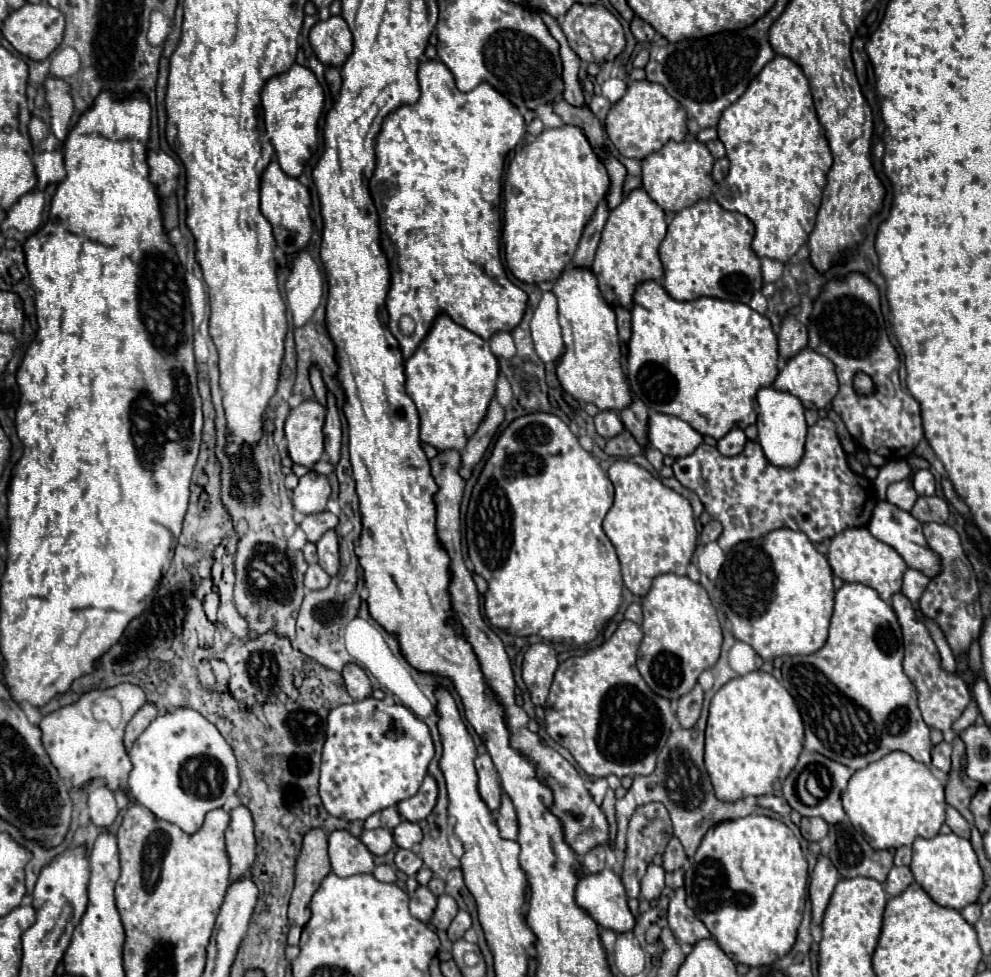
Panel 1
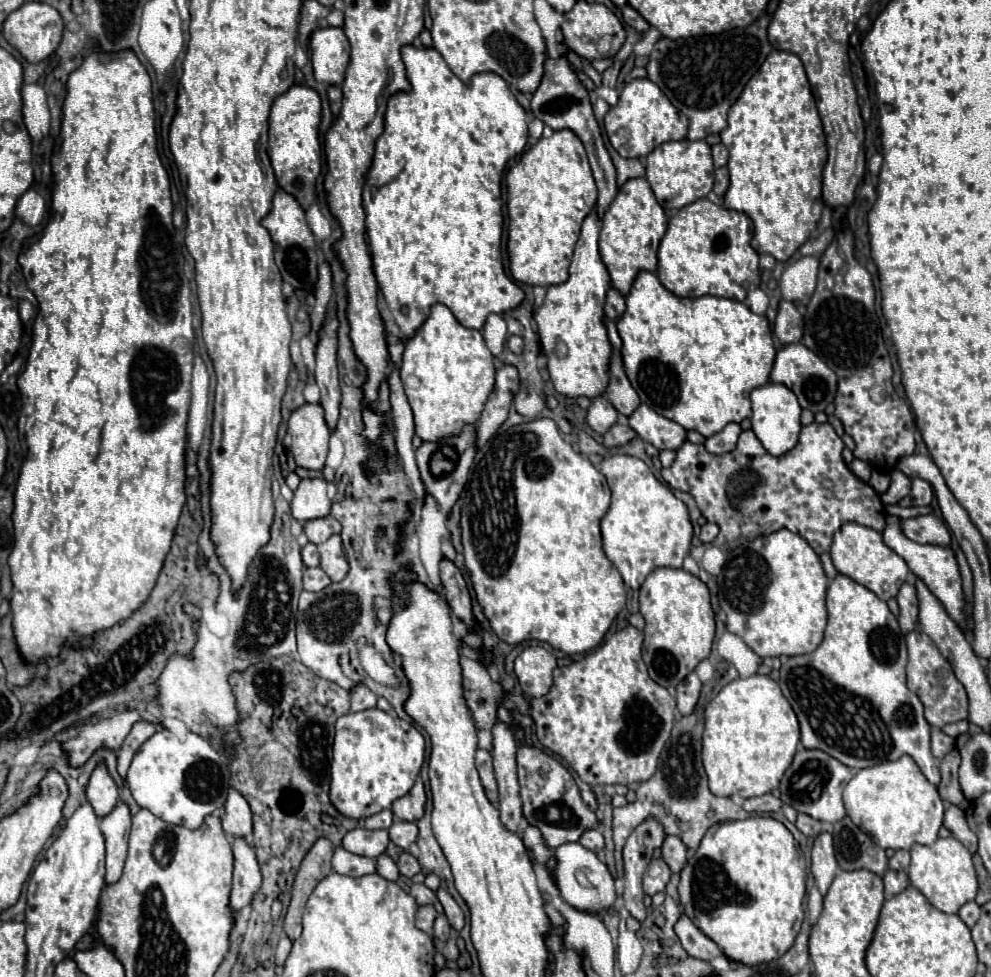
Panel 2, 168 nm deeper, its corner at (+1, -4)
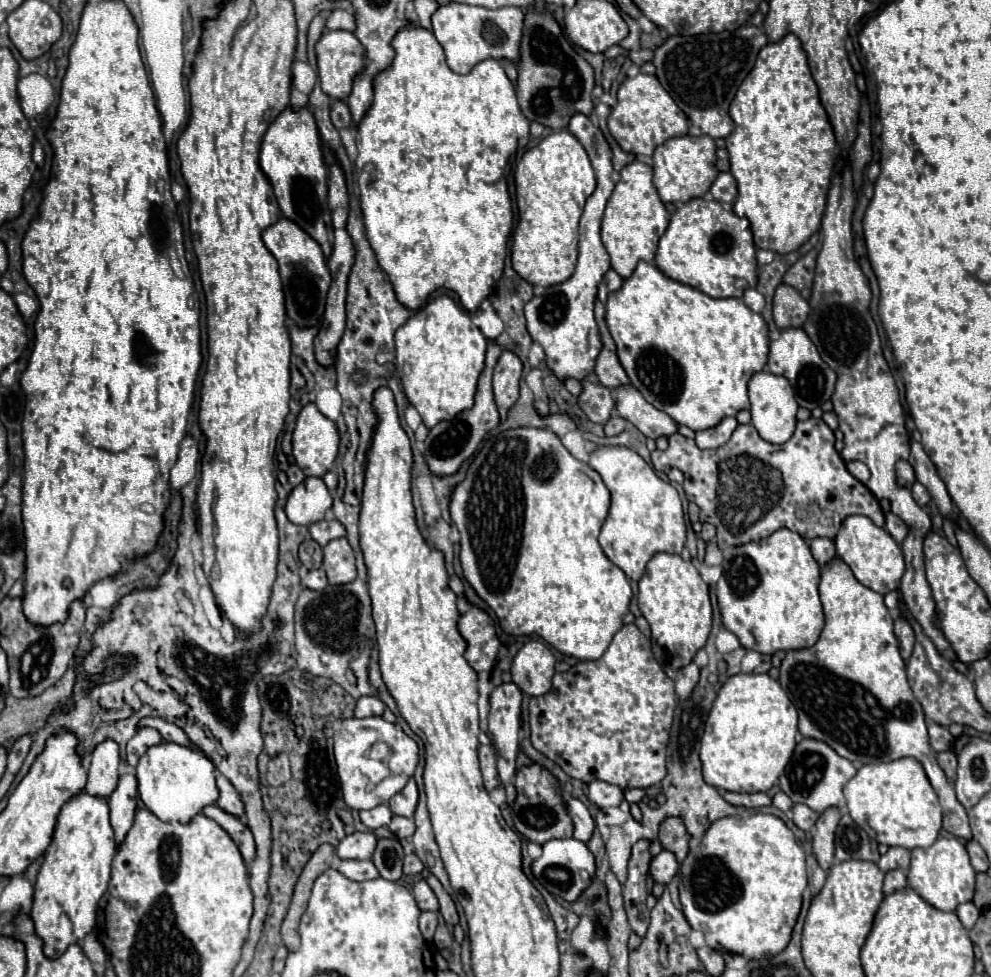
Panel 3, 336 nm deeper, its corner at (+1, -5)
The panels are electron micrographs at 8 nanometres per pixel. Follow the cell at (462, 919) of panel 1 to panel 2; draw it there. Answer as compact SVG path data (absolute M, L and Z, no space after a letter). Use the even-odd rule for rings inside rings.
M441 887L441 889L437 891L437 899L441 901L441 905L443 905L443 909L445 909L445 915L447 915L449 923L451 923L451 927L453 927L455 931L461 931L463 925L465 925L465 915L463 915L461 907L455 903L455 899L449 895L449 891L447 891L445 887Z

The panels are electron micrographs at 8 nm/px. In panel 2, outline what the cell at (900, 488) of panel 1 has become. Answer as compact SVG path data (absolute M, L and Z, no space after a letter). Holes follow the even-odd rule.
M901 471L891 473L891 485L889 489L881 495L885 505L897 505L901 499L905 499L911 493L911 479L903 475Z

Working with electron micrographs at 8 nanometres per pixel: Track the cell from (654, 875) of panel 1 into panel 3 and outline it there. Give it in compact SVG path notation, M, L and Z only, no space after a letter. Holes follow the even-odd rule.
M661 850L653 860L651 860L651 876L659 884L669 884L671 878L677 874L679 862L675 860L673 852Z

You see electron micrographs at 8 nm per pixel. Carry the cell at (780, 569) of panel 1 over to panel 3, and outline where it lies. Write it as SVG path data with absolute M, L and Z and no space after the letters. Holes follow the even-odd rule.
M787 528L759 542L739 546L733 558L723 564L723 576L717 582L723 626L739 638L741 646L761 654L813 646L825 624L817 590L819 576L821 568L809 544Z

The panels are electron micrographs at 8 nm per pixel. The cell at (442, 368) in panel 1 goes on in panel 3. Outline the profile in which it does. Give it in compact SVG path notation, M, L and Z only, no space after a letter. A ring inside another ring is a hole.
M437 296L427 306L423 306L419 310L419 314L411 316L401 328L397 328L397 332L395 332L397 374L401 378L401 386L403 386L407 400L421 414L423 424L427 428L433 428L441 420L451 420L459 412L473 406L477 378L485 366L485 348L487 348L487 338L471 322L469 314L465 310L461 310L449 296Z

